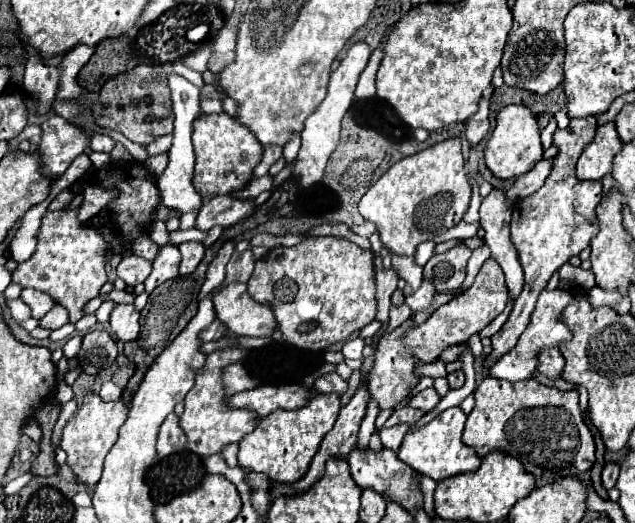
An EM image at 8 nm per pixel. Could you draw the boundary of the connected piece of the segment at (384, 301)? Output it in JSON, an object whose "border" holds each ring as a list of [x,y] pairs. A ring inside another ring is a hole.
{"border":[[[389,268],[389,270],[383,270],[383,272],[377,272],[377,302],[379,302],[379,308],[377,308],[377,320],[383,322],[383,328],[381,332],[387,328],[387,322],[389,322],[389,308],[391,308],[391,294],[397,290],[397,282],[399,282],[399,276],[397,276],[397,270]]]}

